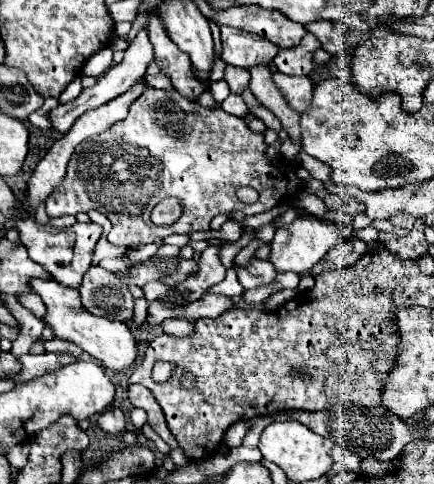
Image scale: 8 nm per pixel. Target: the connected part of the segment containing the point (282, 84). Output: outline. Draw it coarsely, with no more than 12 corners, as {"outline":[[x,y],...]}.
{"outline":[[283,75],[273,81],[295,111],[311,105],[311,77]]}

